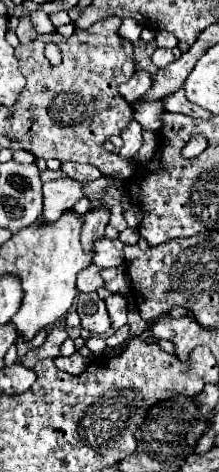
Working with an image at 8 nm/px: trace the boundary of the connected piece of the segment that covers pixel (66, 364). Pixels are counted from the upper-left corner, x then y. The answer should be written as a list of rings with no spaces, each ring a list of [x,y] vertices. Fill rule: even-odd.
[[[76,352],[76,354],[68,356],[68,358],[58,356],[56,366],[60,370],[64,370],[64,372],[70,372],[70,374],[82,374],[82,370],[86,370],[86,366],[88,366],[88,360]]]

